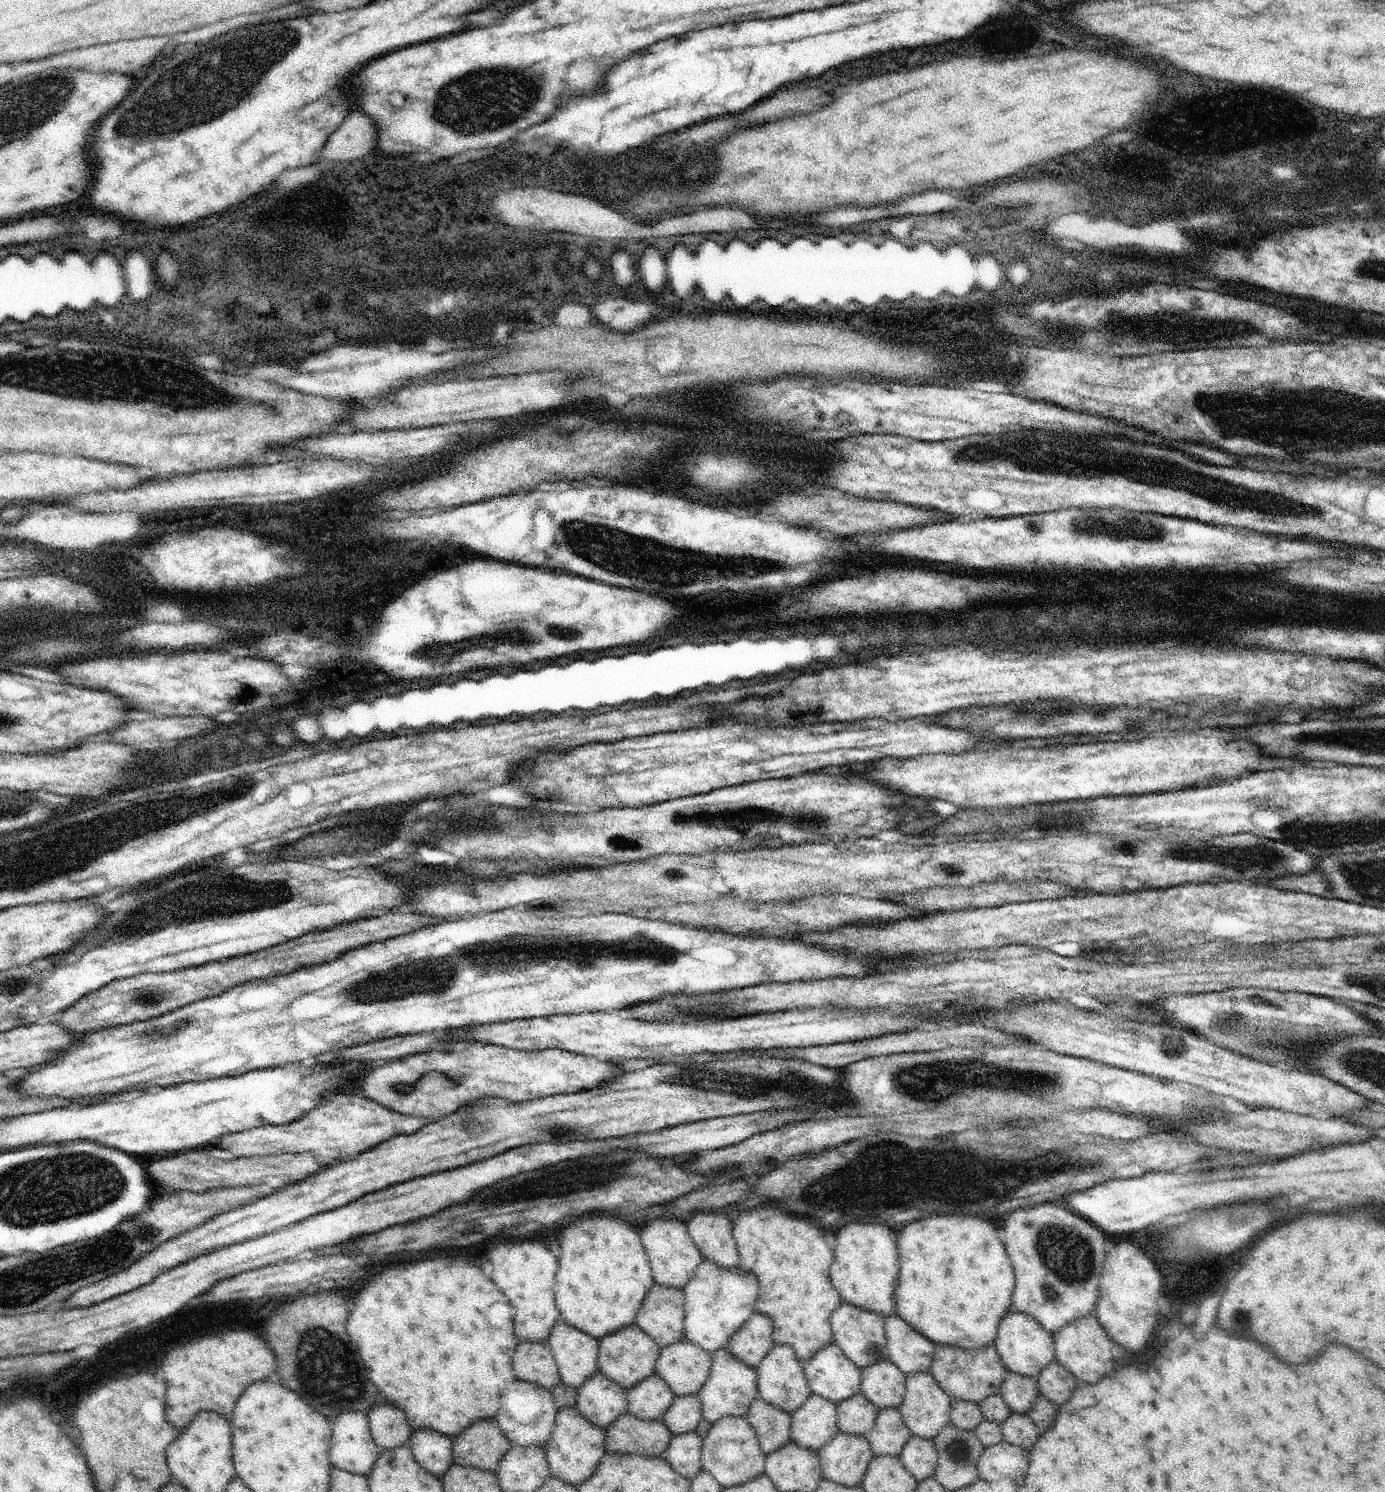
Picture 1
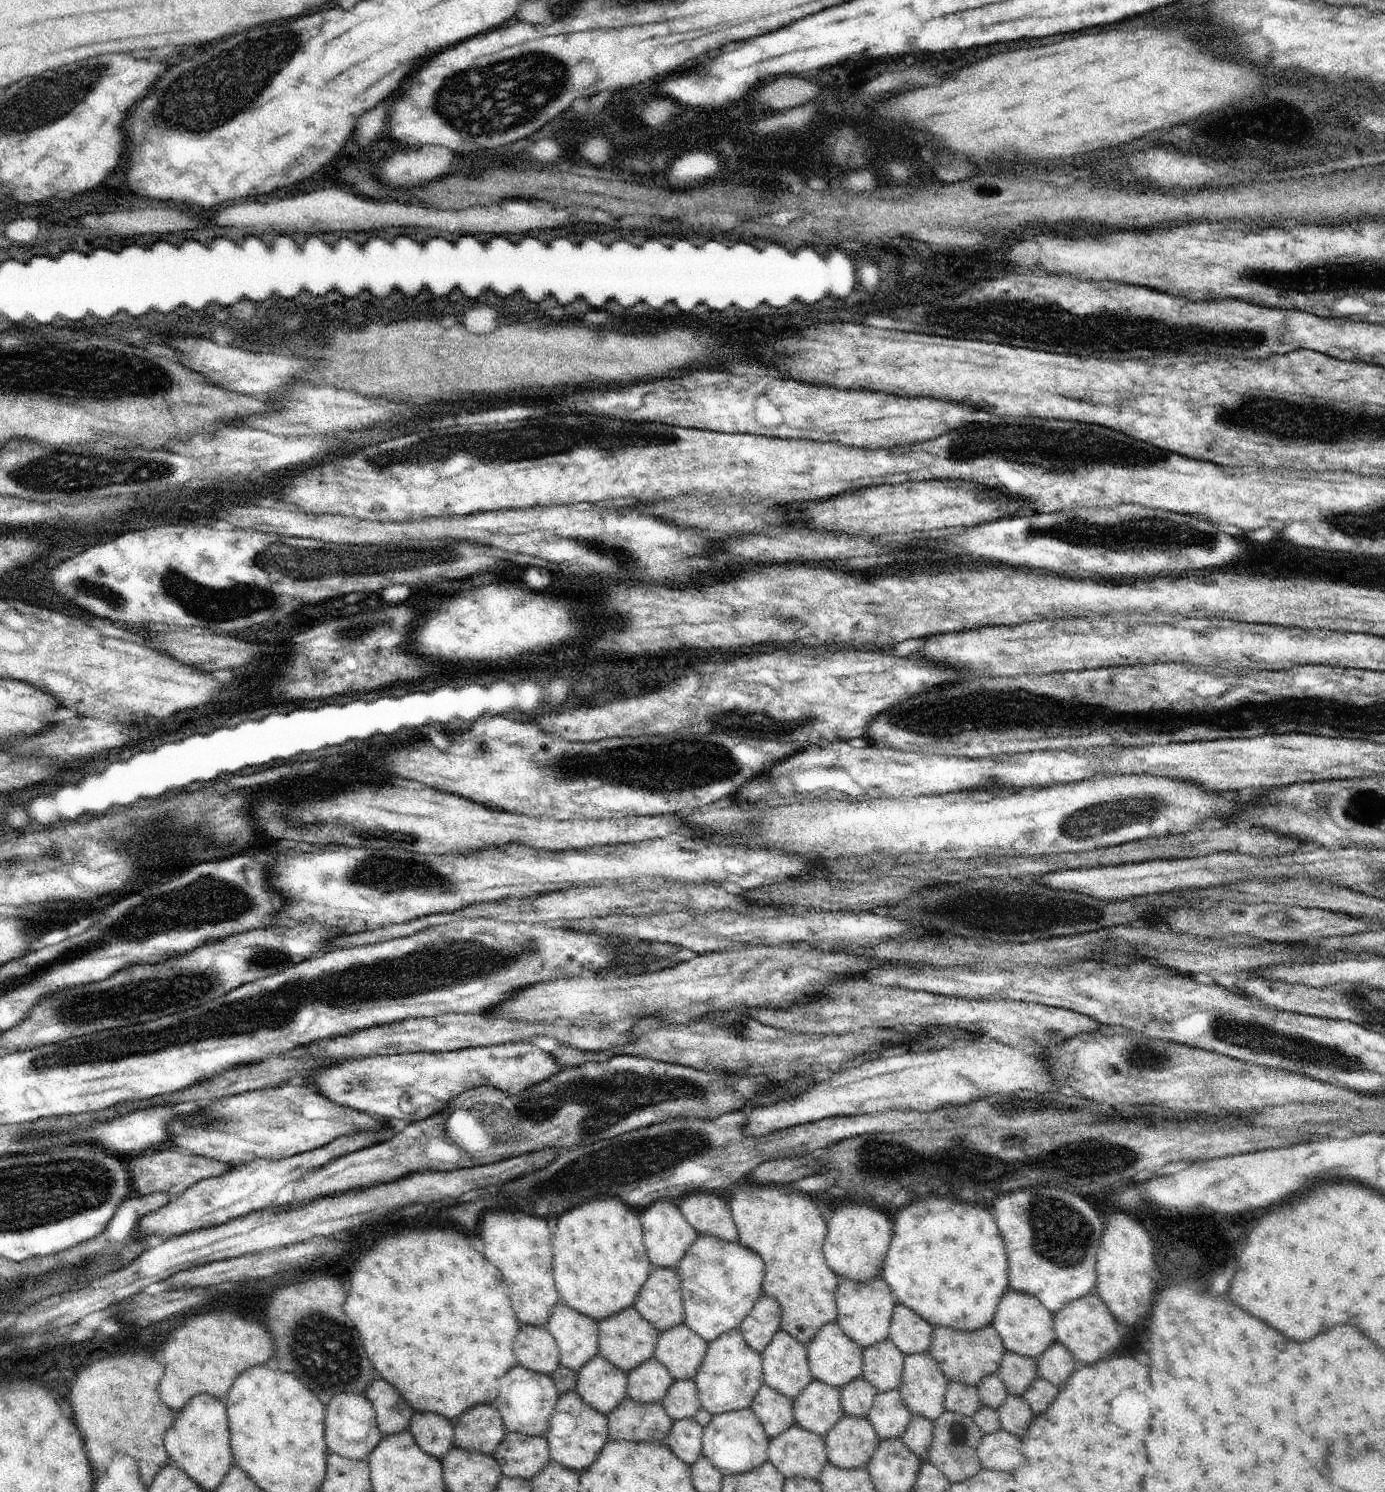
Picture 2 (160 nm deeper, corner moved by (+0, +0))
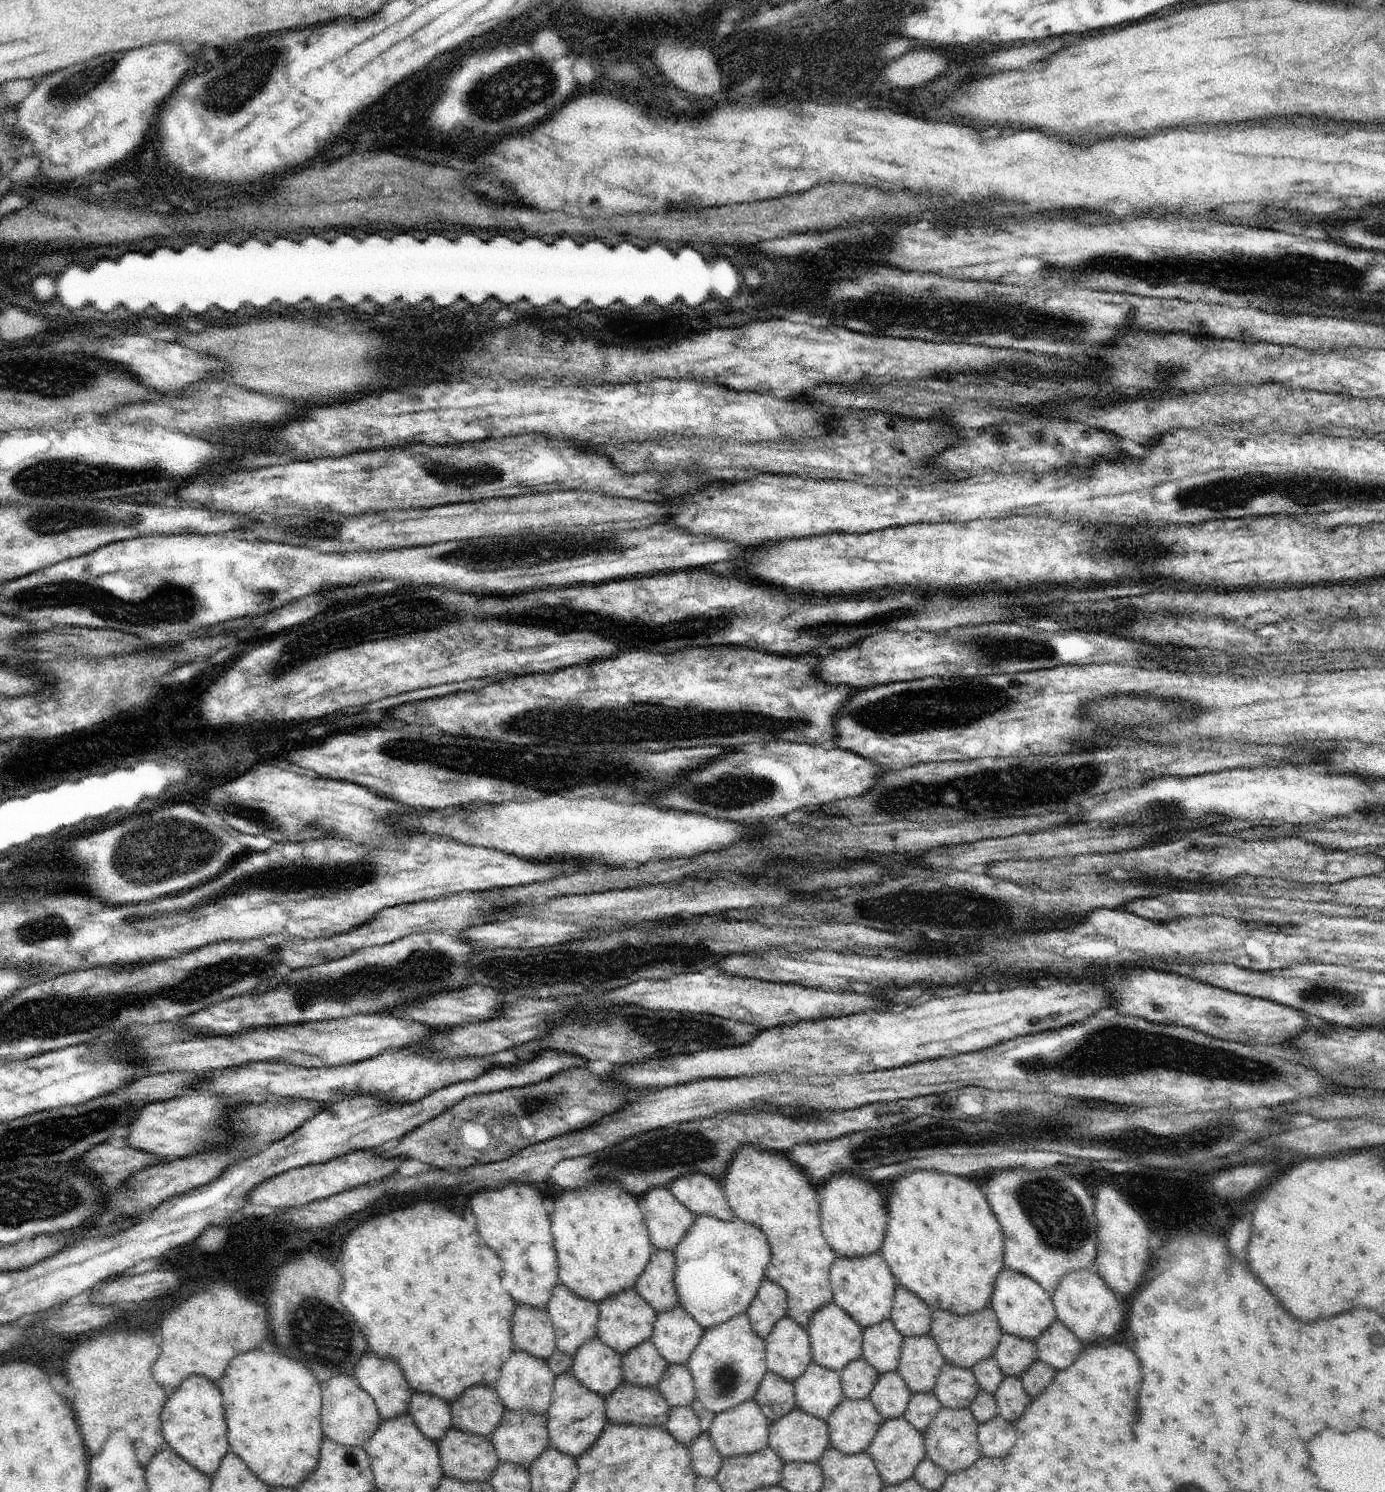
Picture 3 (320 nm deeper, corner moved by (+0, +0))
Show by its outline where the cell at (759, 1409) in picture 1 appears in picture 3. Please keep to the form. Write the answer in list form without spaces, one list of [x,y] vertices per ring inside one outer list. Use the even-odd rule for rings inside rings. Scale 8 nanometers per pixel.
[[[767,1372],[758,1388],[755,1400],[760,1404],[762,1412],[770,1423],[797,1407],[793,1382],[784,1380],[774,1372]]]

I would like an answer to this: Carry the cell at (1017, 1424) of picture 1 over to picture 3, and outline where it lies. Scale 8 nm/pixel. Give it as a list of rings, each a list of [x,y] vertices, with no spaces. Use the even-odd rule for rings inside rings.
[[[1010,1376],[1000,1384],[1000,1388],[995,1394],[995,1400],[997,1415],[1014,1425],[1014,1420],[1022,1417],[1032,1398],[1024,1390],[1021,1378]]]

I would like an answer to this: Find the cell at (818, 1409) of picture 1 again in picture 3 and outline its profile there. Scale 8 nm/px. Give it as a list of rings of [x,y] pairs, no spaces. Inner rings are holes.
[[[811,1363],[793,1386],[797,1407],[820,1420],[827,1421],[845,1399],[841,1371],[828,1370],[818,1364]]]

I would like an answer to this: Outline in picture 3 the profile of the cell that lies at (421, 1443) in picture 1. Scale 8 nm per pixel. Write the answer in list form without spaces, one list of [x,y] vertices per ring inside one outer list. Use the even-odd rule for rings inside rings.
[[[414,1392],[408,1414],[428,1440],[440,1440],[453,1427],[450,1404],[434,1394]]]

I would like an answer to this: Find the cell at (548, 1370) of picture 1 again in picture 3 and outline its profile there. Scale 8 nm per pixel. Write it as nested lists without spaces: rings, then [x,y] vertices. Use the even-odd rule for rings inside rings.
[[[518,1306],[512,1324],[512,1340],[520,1350],[528,1350],[528,1354],[547,1360],[554,1350],[555,1332],[546,1309],[532,1306]]]

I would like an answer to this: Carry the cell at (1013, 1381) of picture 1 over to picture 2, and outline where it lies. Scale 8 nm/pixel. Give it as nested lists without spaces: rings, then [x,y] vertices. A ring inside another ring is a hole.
[[[1005,1350],[997,1373],[1010,1395],[1022,1395],[1038,1377],[1037,1360]]]

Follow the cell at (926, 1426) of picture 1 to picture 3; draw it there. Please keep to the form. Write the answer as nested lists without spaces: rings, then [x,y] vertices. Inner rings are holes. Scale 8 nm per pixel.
[[[926,1334],[905,1338],[897,1372],[912,1394],[934,1393],[944,1364],[944,1356],[940,1354],[934,1338],[931,1334]]]

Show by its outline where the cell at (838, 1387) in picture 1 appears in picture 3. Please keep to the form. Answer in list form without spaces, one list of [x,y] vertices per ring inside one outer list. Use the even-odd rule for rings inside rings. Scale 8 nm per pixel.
[[[828,1302],[820,1312],[814,1314],[812,1322],[806,1328],[809,1333],[810,1350],[812,1360],[818,1366],[824,1366],[828,1370],[842,1371],[844,1368],[858,1360],[862,1355],[863,1328],[854,1322],[850,1314],[846,1314],[838,1304]]]

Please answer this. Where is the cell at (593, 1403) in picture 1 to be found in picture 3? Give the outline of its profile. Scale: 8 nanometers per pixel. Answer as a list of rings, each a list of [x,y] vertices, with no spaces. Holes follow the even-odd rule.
[[[592,1338],[576,1352],[571,1372],[590,1392],[608,1398],[625,1380],[622,1358],[600,1338]]]

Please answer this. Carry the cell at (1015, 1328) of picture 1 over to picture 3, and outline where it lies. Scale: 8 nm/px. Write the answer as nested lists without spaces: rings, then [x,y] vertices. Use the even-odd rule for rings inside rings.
[[[1004,1268],[994,1282],[994,1294],[990,1306],[996,1314],[1004,1334],[1036,1341],[1037,1338],[1057,1319],[1052,1294],[1044,1290],[1033,1278],[1018,1274],[1016,1270]]]

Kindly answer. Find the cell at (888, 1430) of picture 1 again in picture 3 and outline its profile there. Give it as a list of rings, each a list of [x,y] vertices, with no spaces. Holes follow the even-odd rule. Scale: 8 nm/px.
[[[892,1370],[892,1372],[879,1376],[869,1399],[885,1421],[903,1416],[911,1396],[912,1392],[906,1386],[906,1382],[902,1380],[902,1376],[898,1374],[897,1370]]]

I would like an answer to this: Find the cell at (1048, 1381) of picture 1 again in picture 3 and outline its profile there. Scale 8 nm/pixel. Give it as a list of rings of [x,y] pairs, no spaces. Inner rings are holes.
[[[1056,1319],[1048,1328],[1037,1338],[1037,1349],[1039,1359],[1042,1362],[1053,1366],[1057,1372],[1068,1368],[1072,1362],[1076,1362],[1076,1358],[1080,1356],[1080,1352],[1084,1349],[1083,1342],[1061,1321]]]

